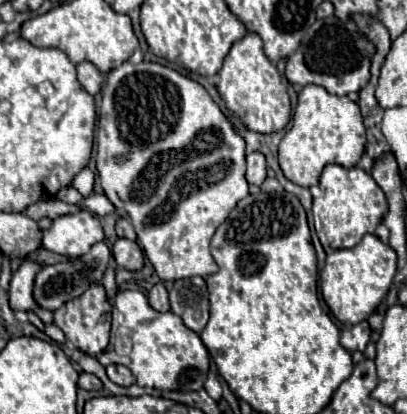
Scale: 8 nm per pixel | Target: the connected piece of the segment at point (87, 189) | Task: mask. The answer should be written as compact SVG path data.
M85 168L75 180L73 180L73 186L83 194L83 196L89 196L93 192L93 172L89 168Z

